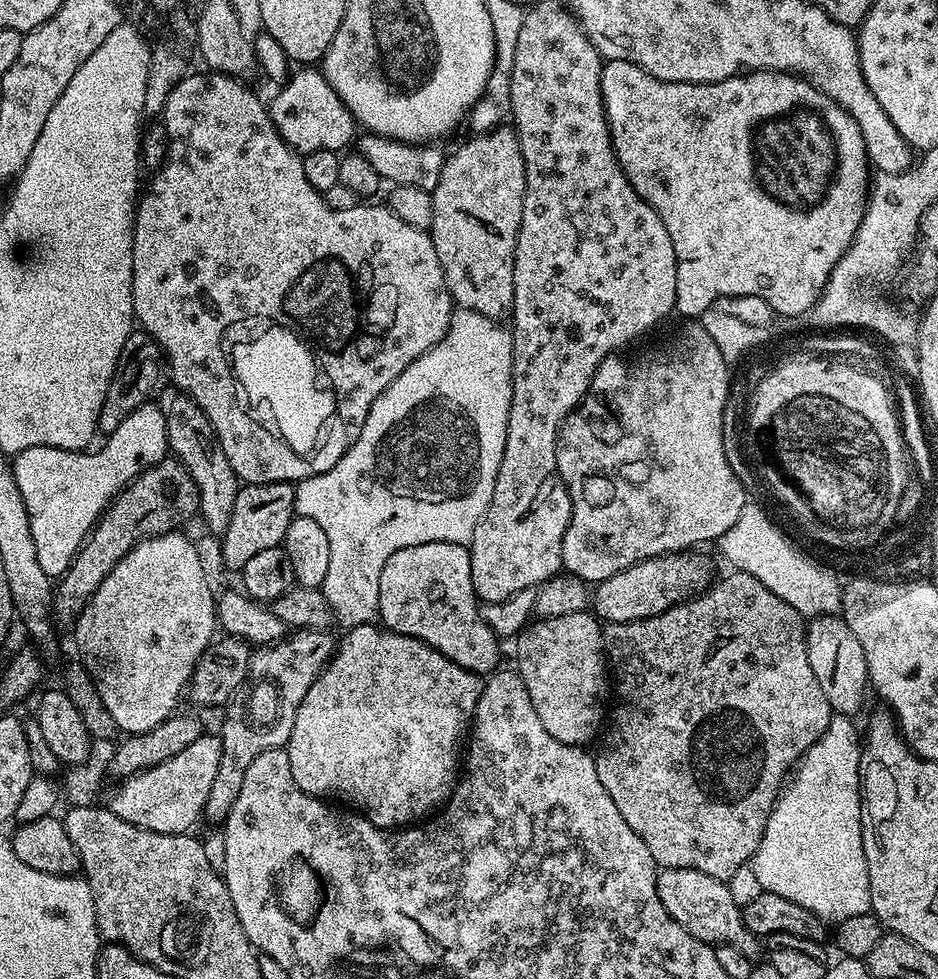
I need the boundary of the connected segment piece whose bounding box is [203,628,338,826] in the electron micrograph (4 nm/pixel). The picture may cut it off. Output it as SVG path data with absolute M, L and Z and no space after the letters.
M296 630L277 644L257 647L249 655L246 678L223 709L224 725L218 729L222 762L218 762L218 778L214 778L214 786L210 786L210 798L206 798L205 821L223 825L234 806L234 798L238 798L238 790L242 790L242 778L246 778L250 762L254 762L258 754L266 754L266 750L287 745L302 698L306 698L310 686L314 685L336 652L338 640L332 634L328 630Z

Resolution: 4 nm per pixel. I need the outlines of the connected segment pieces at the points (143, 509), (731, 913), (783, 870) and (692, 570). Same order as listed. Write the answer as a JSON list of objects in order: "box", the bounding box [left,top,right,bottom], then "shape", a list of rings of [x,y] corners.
[{"box":[52,458,199,625],"shape":[[[165,458],[159,460],[154,467],[140,473],[109,504],[104,515],[88,533],[88,539],[73,558],[72,565],[59,577],[52,598],[55,619],[61,625],[75,625],[82,610],[90,602],[94,590],[102,586],[106,574],[114,570],[116,563],[126,553],[138,547],[143,540],[183,529],[184,523],[197,515],[199,510],[198,486],[194,486],[194,478],[190,478],[186,466],[182,466],[180,460]]]},{"box":[656,868,762,957],"shape":[[[666,868],[656,877],[656,889],[662,906],[666,906],[666,914],[682,930],[686,930],[703,944],[725,944],[742,950],[742,954],[755,957],[756,951],[761,951],[762,944],[752,931],[744,925],[744,913],[741,905],[730,898],[730,890],[725,881],[710,878],[710,874],[702,874],[689,868]]]},{"box":[750,715,871,926],"shape":[[[833,715],[830,726],[804,751],[790,779],[776,798],[762,842],[750,861],[758,882],[765,892],[782,894],[798,906],[806,906],[815,916],[835,926],[854,914],[871,912],[870,874],[866,866],[866,854],[862,842],[860,814],[862,811],[862,789],[860,786],[860,753],[862,732],[856,729],[857,721],[850,716]]]},{"box":[594,550,713,624],"shape":[[[700,550],[668,552],[664,556],[638,562],[610,578],[599,581],[594,588],[594,612],[601,621],[609,624],[645,620],[705,591],[713,579],[711,576],[708,560]]]}]

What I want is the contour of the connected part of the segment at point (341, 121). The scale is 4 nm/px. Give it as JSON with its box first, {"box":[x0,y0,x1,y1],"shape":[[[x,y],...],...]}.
{"box":[268,68,358,154],"shape":[[[302,68],[296,71],[282,85],[282,90],[269,101],[268,109],[271,114],[271,121],[279,136],[298,153],[313,152],[314,150],[330,150],[337,154],[345,151],[344,146],[348,145],[358,132],[358,125],[352,116],[352,112],[345,106],[333,87],[326,82],[323,73],[316,68]]]}

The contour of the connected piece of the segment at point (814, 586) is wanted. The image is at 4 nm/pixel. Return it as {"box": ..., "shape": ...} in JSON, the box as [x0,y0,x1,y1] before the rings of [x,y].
{"box":[718,502,842,618],"shape":[[[752,502],[745,503],[742,514],[738,514],[738,522],[720,536],[718,547],[721,554],[732,563],[735,571],[758,578],[766,590],[774,590],[782,602],[790,602],[790,606],[805,618],[839,613],[842,608],[842,580],[830,569],[815,564],[799,547],[790,549],[784,537],[785,529],[779,523],[772,528],[774,524],[761,505],[759,508]]]}

